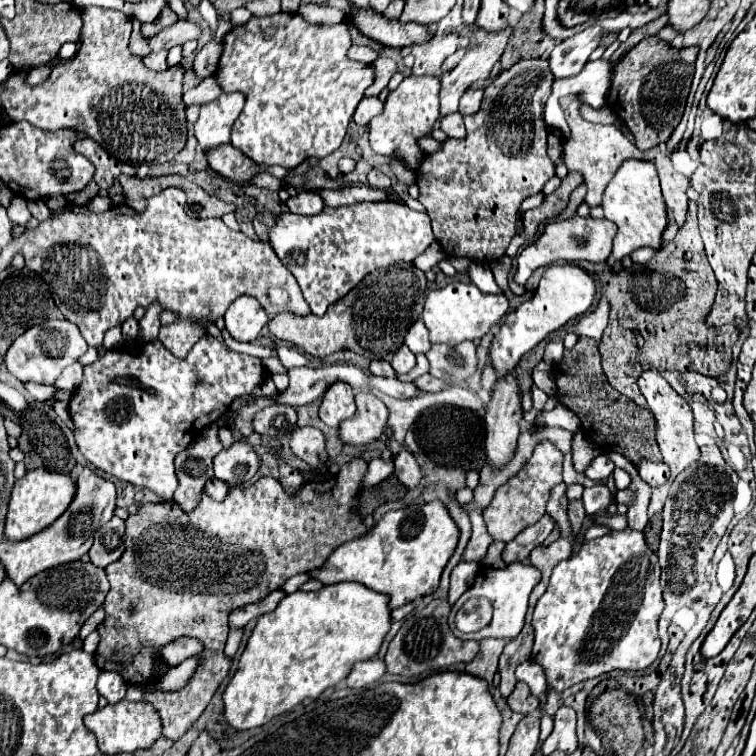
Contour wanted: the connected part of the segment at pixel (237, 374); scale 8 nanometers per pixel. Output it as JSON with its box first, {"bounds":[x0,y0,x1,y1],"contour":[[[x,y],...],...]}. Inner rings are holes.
{"bounds":[69,336,265,502],"contour":[[[213,336],[201,338],[185,360],[175,358],[167,348],[163,348],[163,344],[159,344],[159,340],[143,344],[139,356],[131,356],[123,350],[107,350],[103,358],[85,366],[83,382],[69,402],[69,414],[75,424],[75,442],[81,454],[97,470],[107,472],[121,482],[149,488],[161,496],[163,502],[171,502],[177,488],[173,466],[177,452],[187,448],[203,428],[223,416],[235,398],[251,394],[251,390],[263,382],[263,376],[265,370],[259,358],[231,352]]]}

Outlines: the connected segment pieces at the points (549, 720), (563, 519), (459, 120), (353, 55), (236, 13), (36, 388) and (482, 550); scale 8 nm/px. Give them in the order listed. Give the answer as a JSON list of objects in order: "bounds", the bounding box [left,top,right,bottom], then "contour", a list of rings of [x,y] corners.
[{"bounds":[536,713,553,755],"contour":[[[543,713],[540,718],[540,736],[539,736],[539,743],[538,748],[536,750],[536,755],[540,754],[540,749],[543,741],[551,734],[553,730],[553,717]]]},{"bounds":[547,484,571,536],"contour":[[[559,484],[557,488],[553,488],[553,494],[551,494],[549,502],[547,502],[547,514],[559,526],[561,536],[571,534],[571,524],[569,524],[567,514],[565,514],[565,484]]]},{"bounds":[441,114,465,140],"contour":[[[447,114],[447,116],[441,120],[441,130],[443,130],[449,138],[463,140],[463,138],[465,138],[463,116],[461,116],[461,114]]]},{"bounds":[349,46,379,64],"contour":[[[351,46],[351,50],[349,50],[349,58],[351,60],[357,60],[357,62],[363,62],[363,64],[373,64],[377,58],[379,58],[379,54],[375,52],[375,50],[371,50],[371,48],[365,48],[365,46]]]},{"bounds":[231,7,252,26],"contour":[[[240,7],[231,12],[231,24],[235,26],[243,26],[249,20],[252,14],[245,8]]]},{"bounds":[25,382,55,400],"contour":[[[27,382],[25,390],[35,398],[35,400],[51,400],[55,396],[55,388],[53,386],[45,386],[45,384],[35,384],[35,382]]]},{"bounds":[463,510,493,564],"contour":[[[471,510],[469,516],[471,516],[471,524],[473,524],[473,534],[471,534],[471,540],[469,540],[467,548],[465,548],[463,560],[481,564],[481,560],[485,558],[487,548],[489,548],[489,544],[493,542],[493,538],[489,536],[489,532],[487,532],[487,528],[485,528],[485,522],[483,522],[481,512]]]}]

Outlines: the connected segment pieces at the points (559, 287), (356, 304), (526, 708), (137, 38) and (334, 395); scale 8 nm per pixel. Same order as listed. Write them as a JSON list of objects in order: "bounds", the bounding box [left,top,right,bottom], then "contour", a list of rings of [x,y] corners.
[{"bounds":[489,264,597,376],"contour":[[[553,264],[545,270],[537,290],[533,292],[533,298],[517,306],[513,312],[509,312],[495,334],[491,348],[489,348],[489,360],[495,366],[499,376],[507,376],[513,372],[515,364],[521,360],[523,354],[527,354],[531,348],[535,348],[543,338],[547,338],[551,332],[563,328],[565,324],[585,316],[597,300],[597,280],[587,274],[581,266],[575,264]]]},{"bounds":[267,264,427,360],"contour":[[[395,264],[387,270],[365,276],[345,298],[329,306],[325,316],[319,318],[309,314],[301,318],[281,312],[269,320],[267,328],[275,338],[287,340],[315,358],[325,358],[339,350],[351,350],[371,360],[391,360],[393,352],[403,346],[409,324],[413,324],[423,312],[425,290],[427,280],[419,268],[413,264]]]},{"bounds":[507,682,539,714],"contour":[[[517,682],[515,690],[511,692],[511,696],[507,698],[509,706],[513,712],[521,712],[521,714],[531,714],[539,708],[539,698],[531,694],[529,686],[523,682]]]},{"bounds":[129,20,151,56],"contour":[[[133,20],[133,34],[131,34],[131,40],[129,40],[129,50],[135,54],[135,56],[147,56],[151,50],[147,46],[147,40],[143,38],[141,34],[141,24],[139,20]]]},{"bounds":[319,382,355,428],"contour":[[[335,382],[329,386],[321,400],[319,418],[331,426],[337,428],[341,420],[351,418],[355,414],[355,390],[345,382]]]}]

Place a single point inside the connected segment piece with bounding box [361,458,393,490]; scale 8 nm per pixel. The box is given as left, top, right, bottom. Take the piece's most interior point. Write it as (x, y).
(377, 470)

